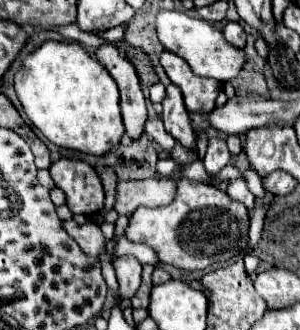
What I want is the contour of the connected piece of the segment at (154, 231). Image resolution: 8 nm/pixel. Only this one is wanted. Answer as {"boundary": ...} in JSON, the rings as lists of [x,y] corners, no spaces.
{"boundary":[[[180,179],[176,199],[170,205],[134,211],[126,237],[156,249],[162,263],[186,271],[198,271],[218,261],[226,261],[226,255],[242,253],[248,245],[248,227],[250,217],[244,203],[230,199],[212,183]]]}

